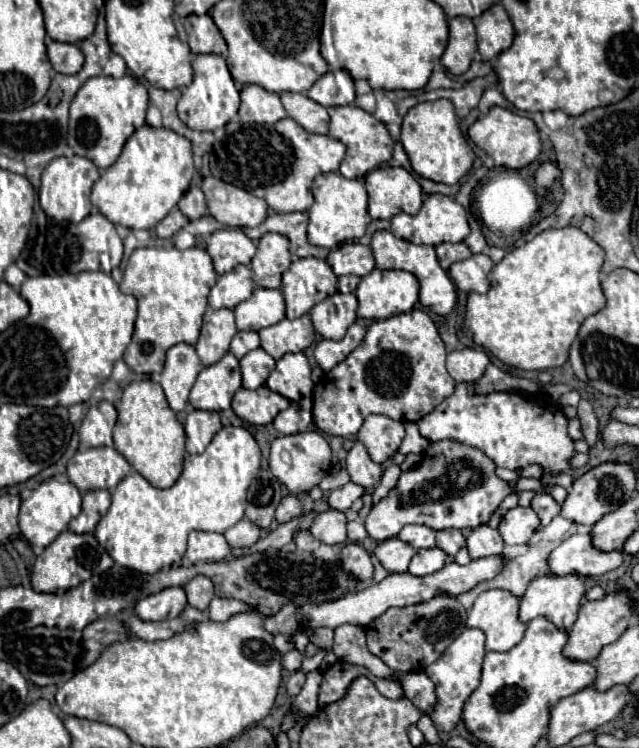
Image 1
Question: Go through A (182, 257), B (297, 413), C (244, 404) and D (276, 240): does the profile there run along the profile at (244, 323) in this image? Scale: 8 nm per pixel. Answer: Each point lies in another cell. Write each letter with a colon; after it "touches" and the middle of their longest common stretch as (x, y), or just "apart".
A: apart
B: apart
C: apart
D: touches (267, 287)

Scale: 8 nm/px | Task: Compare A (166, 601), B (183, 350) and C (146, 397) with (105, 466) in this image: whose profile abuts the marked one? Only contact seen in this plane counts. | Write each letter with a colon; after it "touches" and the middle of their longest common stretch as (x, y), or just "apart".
A: apart
B: apart
C: touches (124, 457)

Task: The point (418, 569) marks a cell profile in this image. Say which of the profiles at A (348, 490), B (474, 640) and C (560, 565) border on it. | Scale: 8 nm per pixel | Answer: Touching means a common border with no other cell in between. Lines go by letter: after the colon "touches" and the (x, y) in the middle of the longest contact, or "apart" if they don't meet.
A: apart
B: apart
C: apart

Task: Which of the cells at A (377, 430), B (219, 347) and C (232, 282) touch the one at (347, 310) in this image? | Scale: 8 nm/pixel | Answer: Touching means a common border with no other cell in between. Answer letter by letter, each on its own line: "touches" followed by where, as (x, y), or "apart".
A: apart
B: apart
C: apart

